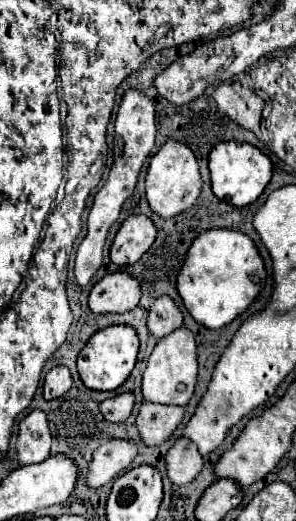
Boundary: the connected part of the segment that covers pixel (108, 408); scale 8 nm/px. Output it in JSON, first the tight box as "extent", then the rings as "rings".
{"extent":[101,392,135,422],"rings":[[[123,392],[101,402],[101,412],[109,422],[123,422],[129,418],[133,404],[135,404],[135,392]]]}

